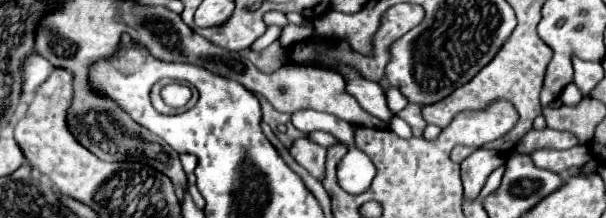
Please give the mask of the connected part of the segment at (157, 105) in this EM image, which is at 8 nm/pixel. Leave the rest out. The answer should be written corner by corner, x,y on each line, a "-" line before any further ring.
167,79
159,80
153,87
150,92
150,99
152,106
161,114
174,114
174,110
172,108
169,109
169,106
166,106
164,101
161,98
160,91
161,89
168,84

